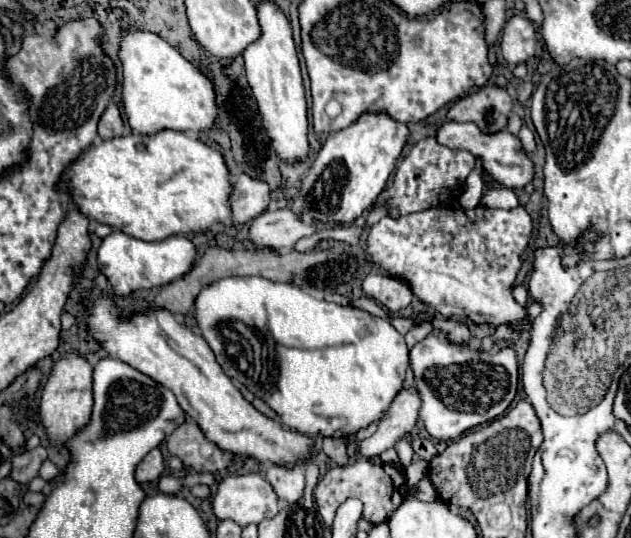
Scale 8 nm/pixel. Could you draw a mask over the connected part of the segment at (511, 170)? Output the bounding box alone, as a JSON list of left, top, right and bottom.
[437,121,533,189]

